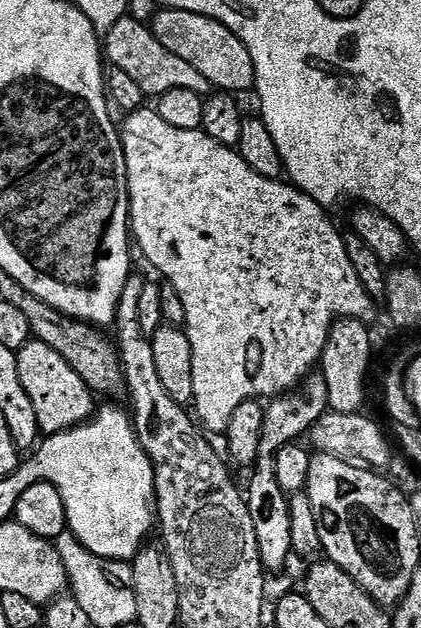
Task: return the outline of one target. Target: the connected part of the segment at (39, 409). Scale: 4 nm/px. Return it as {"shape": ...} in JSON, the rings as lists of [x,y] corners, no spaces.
{"shape":[[[31,339],[29,344],[17,349],[18,369],[20,370],[20,382],[32,398],[32,406],[38,419],[38,427],[43,433],[53,434],[67,432],[69,428],[77,428],[79,424],[85,424],[96,411],[95,393],[90,391],[80,374],[52,350],[42,340]]]}

